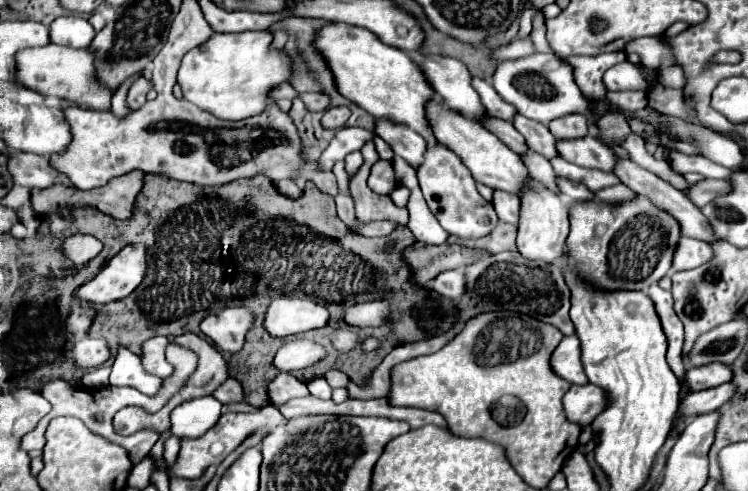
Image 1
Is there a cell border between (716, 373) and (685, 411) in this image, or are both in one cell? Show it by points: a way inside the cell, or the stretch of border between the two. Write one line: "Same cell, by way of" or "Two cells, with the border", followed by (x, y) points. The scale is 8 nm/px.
Two cells, with the border (689, 393), (701, 392), (702, 390), (708, 388), (717, 388), (718, 386), (721, 386), (722, 384), (725, 384), (726, 382), (730, 381)

